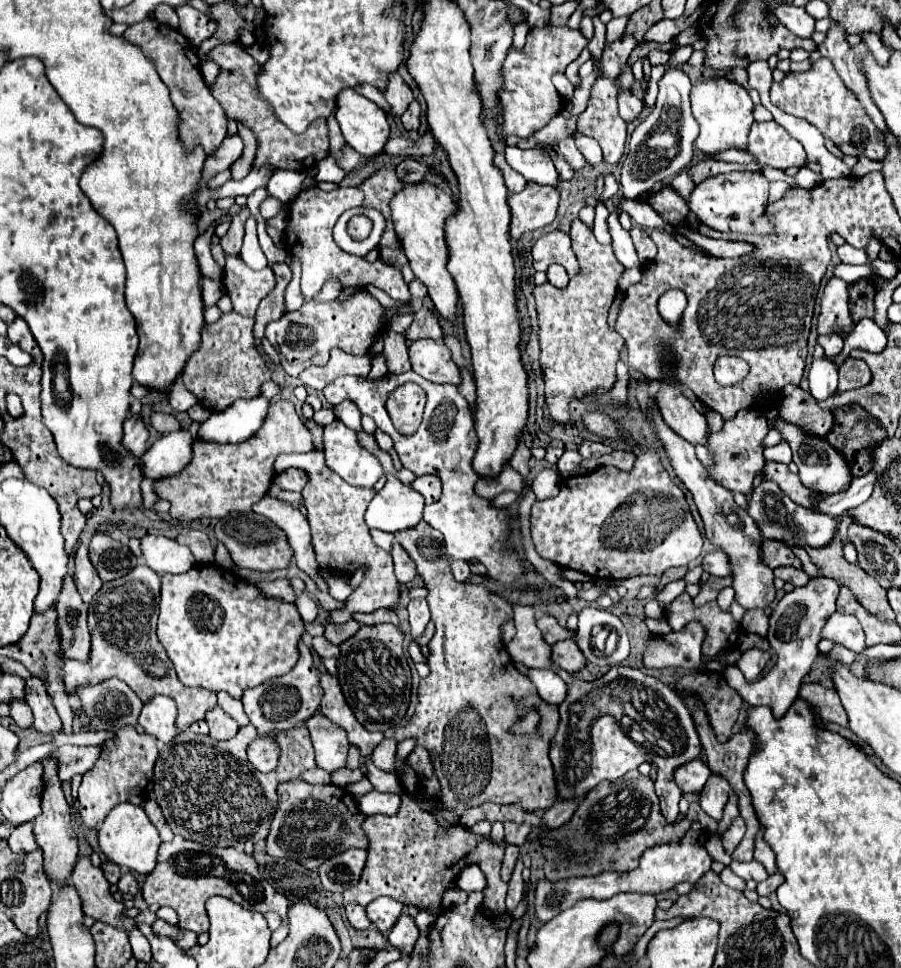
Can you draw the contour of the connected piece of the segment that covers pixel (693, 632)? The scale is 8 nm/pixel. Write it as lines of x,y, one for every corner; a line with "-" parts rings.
692,621
684,629
672,631
668,635
650,635
650,639
646,641
642,663
646,669
696,669
702,665
700,647
704,637
704,625
700,625
698,621

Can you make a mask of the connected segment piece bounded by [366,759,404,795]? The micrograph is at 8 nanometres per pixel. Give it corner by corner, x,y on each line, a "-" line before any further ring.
368,759
366,761
368,763
368,781
372,783
372,787
376,789
376,791
380,791
380,793
396,793
396,795
400,795
404,789
402,789
402,785
400,785
400,781
398,781
398,777
394,775
394,773
384,773
384,771
380,771
374,763
372,763
372,759

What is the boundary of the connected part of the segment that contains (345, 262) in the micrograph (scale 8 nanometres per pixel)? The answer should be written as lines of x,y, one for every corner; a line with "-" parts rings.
312,187
302,191
292,203
290,203
290,217
288,217
288,227
284,229
284,239
286,239
286,251
290,255
300,257
302,261
302,293
306,299
312,299
314,295
320,293
322,285
326,283
326,279
336,277
340,279
346,287
366,287
366,285
376,285
378,289
382,289
384,293
388,293
394,301
398,303
408,303
412,299
406,281
402,279
402,273
390,265
384,265
382,261
374,261
368,263
362,257
350,255
346,251
342,251
334,239
332,239
332,227
336,223
336,219
352,209
352,207
360,207
362,205
362,191
356,187
338,187
330,193

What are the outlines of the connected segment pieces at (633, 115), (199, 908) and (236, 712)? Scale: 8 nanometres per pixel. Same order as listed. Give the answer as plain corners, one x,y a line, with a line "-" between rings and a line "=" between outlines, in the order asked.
621,89
618,96
619,114
624,121
634,121
640,117
644,103
642,99
638,99
636,95
632,95
630,91
=
174,837
170,843
162,843
160,845
160,851
158,851
158,863
154,867
154,871
150,875
146,875
146,881
142,885
142,897
148,905
164,905
164,907
172,907
178,917
180,917
180,927
182,929
188,929
188,931
194,931
194,933
204,933
208,931
208,915
206,915
206,907
204,903
212,897
212,895
222,895
234,903
240,903
244,909
248,911
258,911
258,913
268,913
268,911
276,911
282,919
286,917
286,911
288,911
288,897
280,891
276,891
268,881
266,877
260,873
258,869
258,863
252,855
240,851
240,849
234,849
234,847
206,847
206,845
200,845
196,841
188,841
184,837
=
217,693
217,704
223,708
224,712
228,713
232,719
238,721
240,727
249,724
249,718
244,713
244,707
242,707
242,701
240,699
234,699
230,697
228,693

